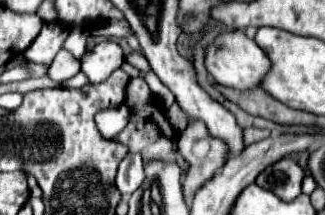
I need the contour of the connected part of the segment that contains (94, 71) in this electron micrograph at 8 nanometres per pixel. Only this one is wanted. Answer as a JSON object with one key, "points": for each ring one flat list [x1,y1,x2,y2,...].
{"points":[[98,43,90,49,90,53,82,55,82,73,90,83,102,83,122,65,122,59,124,55,118,43]]}

